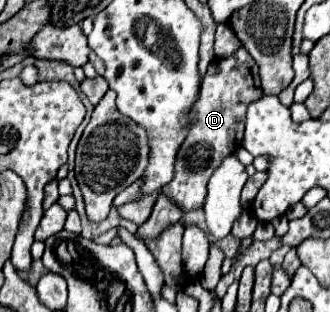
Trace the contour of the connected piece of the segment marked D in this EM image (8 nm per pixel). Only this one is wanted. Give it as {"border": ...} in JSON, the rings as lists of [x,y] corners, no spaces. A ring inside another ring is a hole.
{"border":[[[244,48],[228,58],[218,58],[210,62],[208,74],[202,80],[200,96],[190,114],[192,124],[188,128],[186,140],[182,142],[182,148],[178,150],[174,180],[170,180],[166,188],[162,188],[162,194],[170,196],[170,200],[174,200],[174,204],[182,208],[182,212],[202,208],[206,198],[206,186],[210,176],[214,174],[214,168],[218,168],[218,164],[222,164],[222,160],[234,154],[234,150],[238,150],[238,146],[242,144],[246,106],[260,96],[262,88],[258,66]]]}

